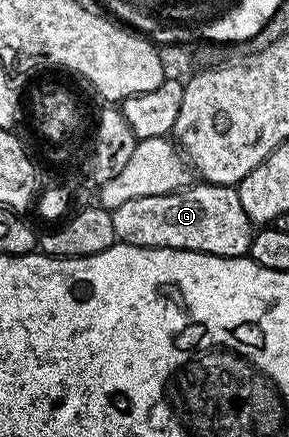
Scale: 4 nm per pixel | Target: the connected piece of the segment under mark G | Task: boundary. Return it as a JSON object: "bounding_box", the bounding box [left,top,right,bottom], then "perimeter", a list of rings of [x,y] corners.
{"bounding_box":[110,181,255,259],"perimeter":[[[205,181],[195,182],[181,191],[124,201],[124,205],[110,211],[110,216],[114,238],[119,243],[199,251],[225,259],[243,258],[250,250],[255,232],[248,213],[244,213],[244,205],[240,205],[237,186]]]}

